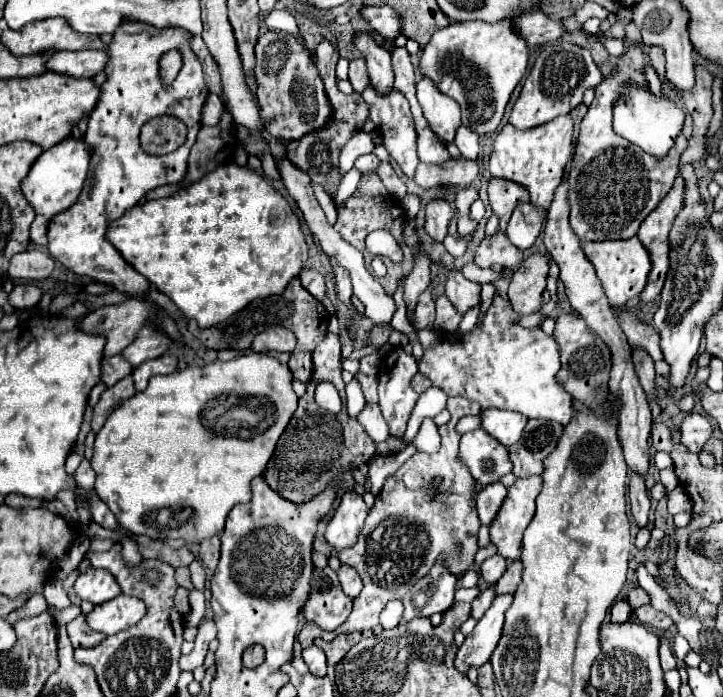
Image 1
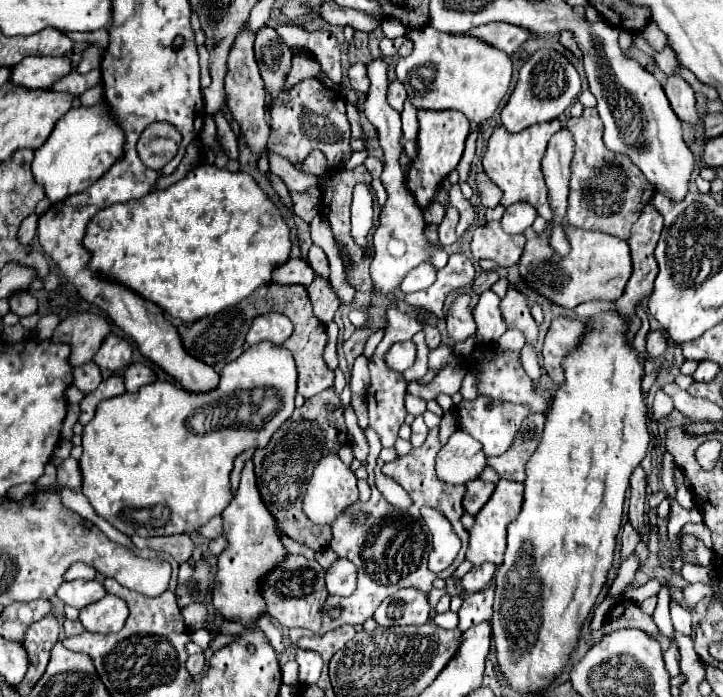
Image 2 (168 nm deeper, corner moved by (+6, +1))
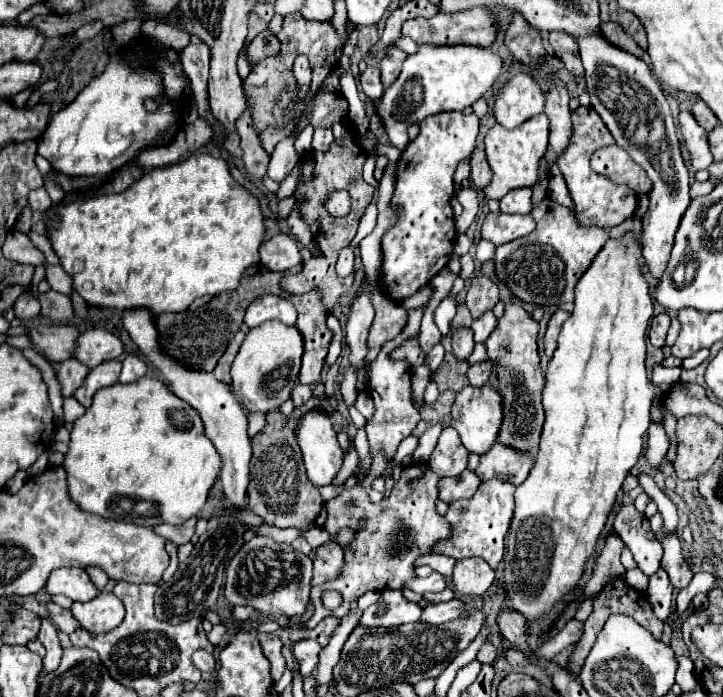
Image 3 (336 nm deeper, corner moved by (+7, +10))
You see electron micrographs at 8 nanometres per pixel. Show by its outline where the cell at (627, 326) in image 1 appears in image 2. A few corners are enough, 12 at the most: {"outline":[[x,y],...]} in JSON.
{"outline":[[650,329],[646,349],[654,359],[662,357],[668,341],[664,331]]}

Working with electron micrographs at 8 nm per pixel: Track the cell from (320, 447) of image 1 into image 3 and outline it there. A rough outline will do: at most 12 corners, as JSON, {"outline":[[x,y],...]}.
{"outline":[[277,410],[251,438],[247,506],[269,526],[323,528],[297,418]]}

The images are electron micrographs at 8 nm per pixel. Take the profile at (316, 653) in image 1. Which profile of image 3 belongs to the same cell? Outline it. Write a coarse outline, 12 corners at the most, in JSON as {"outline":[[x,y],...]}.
{"outline":[[315,640],[293,644],[299,672],[309,676],[317,668],[321,646]]}

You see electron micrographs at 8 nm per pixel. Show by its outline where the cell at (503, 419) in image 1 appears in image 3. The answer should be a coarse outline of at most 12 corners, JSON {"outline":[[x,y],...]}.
{"outline":[[465,386],[449,426],[463,446],[483,454],[503,418],[493,386]]}

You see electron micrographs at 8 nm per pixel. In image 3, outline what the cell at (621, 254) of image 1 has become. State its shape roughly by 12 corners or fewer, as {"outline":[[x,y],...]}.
{"outline":[[551,198],[537,228],[495,248],[495,274],[537,306],[573,288],[609,240]]}

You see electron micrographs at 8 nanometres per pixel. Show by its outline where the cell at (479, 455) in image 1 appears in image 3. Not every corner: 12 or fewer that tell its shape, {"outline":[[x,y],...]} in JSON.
{"outline":[[443,428],[429,458],[437,476],[459,476],[467,448],[453,428]]}

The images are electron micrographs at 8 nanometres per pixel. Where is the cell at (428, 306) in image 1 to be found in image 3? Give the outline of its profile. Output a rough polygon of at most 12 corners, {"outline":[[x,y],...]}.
{"outline":[[437,344],[425,356],[429,372],[435,374],[443,362],[443,346]]}

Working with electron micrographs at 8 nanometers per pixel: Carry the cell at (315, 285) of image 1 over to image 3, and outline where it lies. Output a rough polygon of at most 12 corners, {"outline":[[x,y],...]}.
{"outline":[[277,234],[259,248],[261,262],[283,272],[303,262],[289,234]]}

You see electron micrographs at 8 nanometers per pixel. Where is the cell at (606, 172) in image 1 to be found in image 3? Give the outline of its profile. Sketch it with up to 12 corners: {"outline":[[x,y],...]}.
{"outline":[[591,106],[571,112],[557,166],[581,226],[609,230],[633,216],[637,194],[593,172],[613,144]]}

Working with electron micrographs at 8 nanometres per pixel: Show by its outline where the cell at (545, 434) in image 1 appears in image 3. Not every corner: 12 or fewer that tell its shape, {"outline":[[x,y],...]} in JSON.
{"outline":[[495,442],[475,474],[519,486],[533,462]]}

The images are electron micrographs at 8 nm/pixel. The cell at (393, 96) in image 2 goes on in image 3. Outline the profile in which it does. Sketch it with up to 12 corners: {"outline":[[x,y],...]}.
{"outline":[[397,46],[381,60],[385,88],[397,80],[407,52]]}

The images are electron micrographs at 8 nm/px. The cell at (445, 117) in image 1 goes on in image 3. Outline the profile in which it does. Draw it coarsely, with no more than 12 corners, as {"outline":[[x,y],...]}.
{"outline":[[479,118],[423,120],[397,162],[379,290],[413,296],[457,240],[457,164]]}

